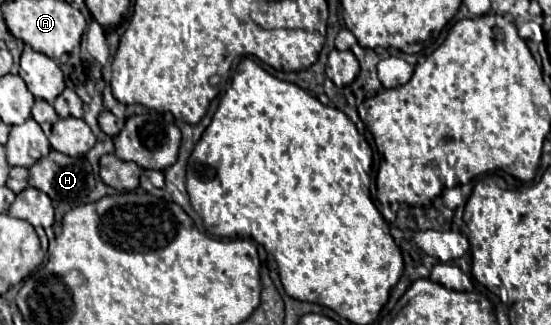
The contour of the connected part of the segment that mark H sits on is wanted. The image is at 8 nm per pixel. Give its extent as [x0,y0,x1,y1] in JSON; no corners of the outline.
[28,151,96,203]

